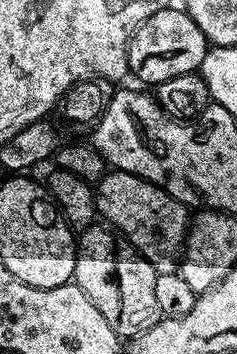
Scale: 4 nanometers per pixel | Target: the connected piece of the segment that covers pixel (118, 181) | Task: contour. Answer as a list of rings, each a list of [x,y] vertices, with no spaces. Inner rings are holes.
[[[118,170],[104,171],[93,191],[95,210],[104,225],[110,226],[122,239],[140,249],[156,273],[176,271],[177,252],[171,247],[180,243],[189,224],[189,212],[184,205],[173,199],[164,188]]]

